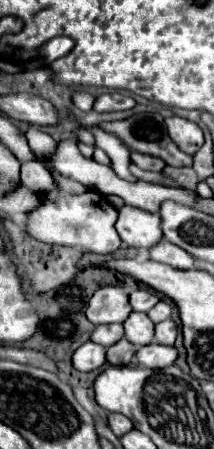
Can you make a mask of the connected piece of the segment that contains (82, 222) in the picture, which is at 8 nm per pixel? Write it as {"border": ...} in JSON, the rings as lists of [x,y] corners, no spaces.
{"border":[[[52,171],[52,175],[58,181],[58,191],[42,195],[42,203],[36,211],[30,213],[28,221],[28,233],[36,237],[38,241],[50,241],[58,245],[72,245],[80,247],[84,251],[108,255],[114,253],[122,241],[114,229],[118,211],[108,203],[106,197],[100,197],[100,193],[80,185],[78,181],[60,177]]]}

